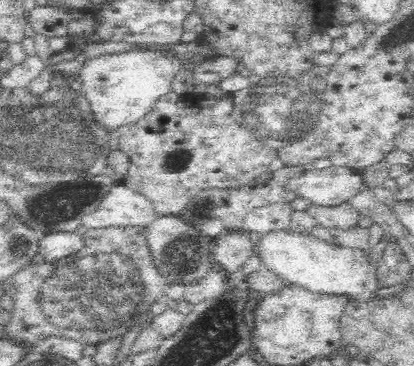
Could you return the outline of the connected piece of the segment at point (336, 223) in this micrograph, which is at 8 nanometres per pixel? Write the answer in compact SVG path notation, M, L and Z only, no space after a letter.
M348 201L329 207L311 204L305 210L305 214L311 216L316 225L329 229L341 228L342 230L347 230L357 226L357 220L359 219L359 214L355 213Z

